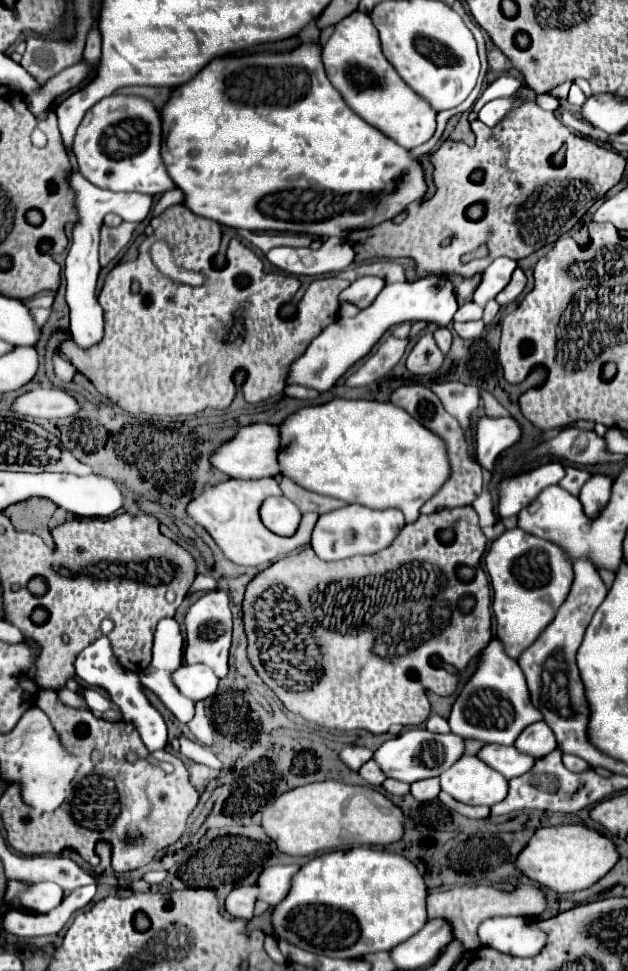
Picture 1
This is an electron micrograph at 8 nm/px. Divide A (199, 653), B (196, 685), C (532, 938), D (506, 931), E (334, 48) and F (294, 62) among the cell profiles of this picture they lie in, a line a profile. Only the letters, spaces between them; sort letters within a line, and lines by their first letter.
A
B
C D
E
F

